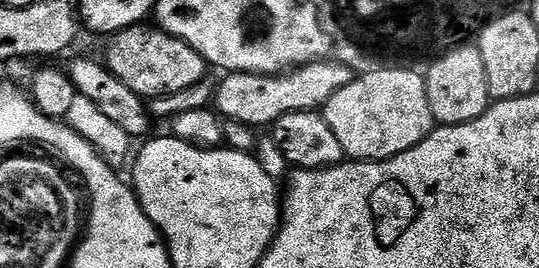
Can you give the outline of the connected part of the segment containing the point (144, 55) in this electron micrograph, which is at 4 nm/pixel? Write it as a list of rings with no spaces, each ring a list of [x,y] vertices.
[[[139,25],[117,31],[105,43],[106,67],[113,75],[120,77],[120,81],[124,81],[124,85],[128,85],[132,93],[147,101],[180,93],[180,89],[189,89],[208,75],[206,59],[200,57],[200,53],[196,53],[192,45],[172,37],[154,25]]]

